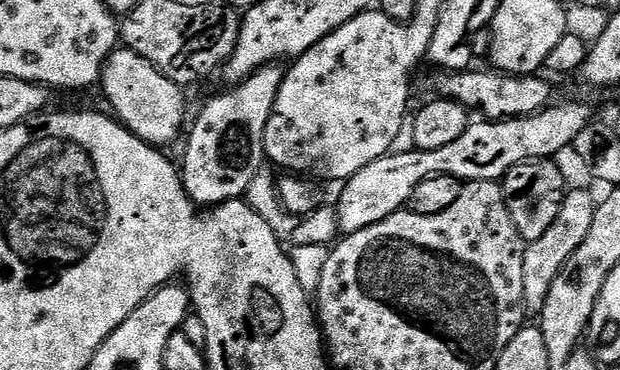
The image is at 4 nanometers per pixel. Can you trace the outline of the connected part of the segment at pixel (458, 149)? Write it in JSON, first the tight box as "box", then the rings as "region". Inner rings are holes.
{"box":[337,102,593,235],"region":[[[579,102],[552,104],[546,110],[524,118],[507,118],[503,122],[472,121],[467,130],[453,144],[445,148],[416,150],[408,148],[404,154],[392,152],[365,164],[361,172],[342,183],[337,211],[339,228],[344,235],[377,224],[399,213],[410,203],[413,188],[433,176],[453,176],[467,182],[499,182],[510,170],[522,162],[537,158],[554,159],[563,149],[570,147],[581,136],[581,130],[593,121],[593,114]]]}

